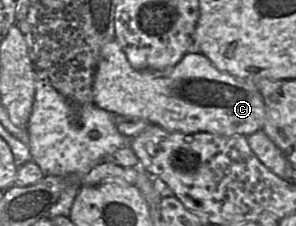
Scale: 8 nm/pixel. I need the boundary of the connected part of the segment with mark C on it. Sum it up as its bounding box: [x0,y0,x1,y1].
[93,39,265,136]

